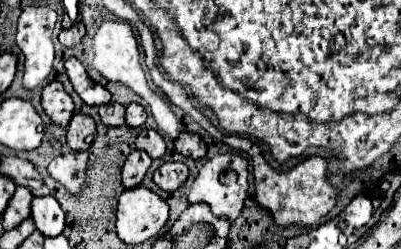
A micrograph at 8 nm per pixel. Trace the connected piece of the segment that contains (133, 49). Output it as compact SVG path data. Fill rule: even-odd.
M105 20L101 24L101 28L97 30L95 38L93 38L93 68L105 76L107 80L111 82L121 82L125 86L129 86L133 92L137 92L149 106L151 106L151 114L153 118L157 120L159 128L171 136L171 138L177 138L179 136L179 120L177 116L173 114L173 110L169 108L169 104L163 100L161 94L157 94L155 90L151 90L149 82L147 82L147 76L145 76L145 70L141 68L141 62L139 62L139 44L137 44L137 38L135 38L135 32L131 28L131 24L127 22L113 22L113 20Z

